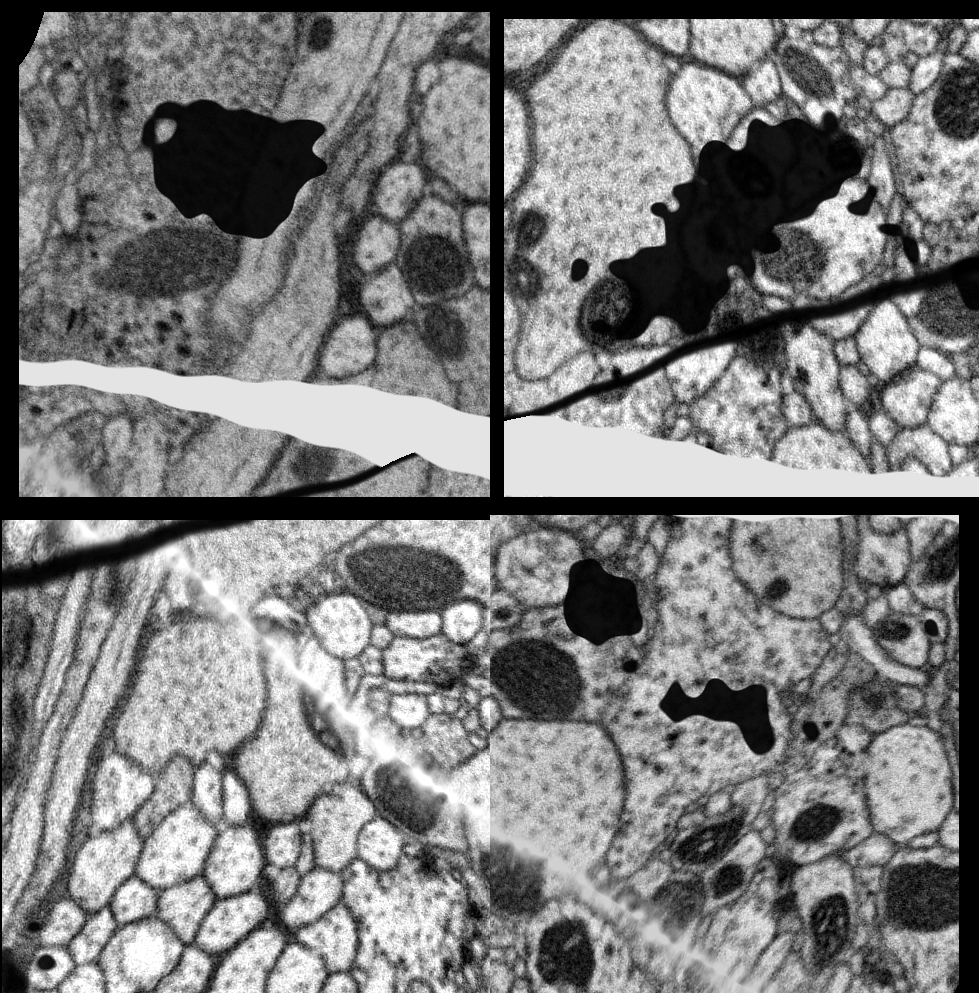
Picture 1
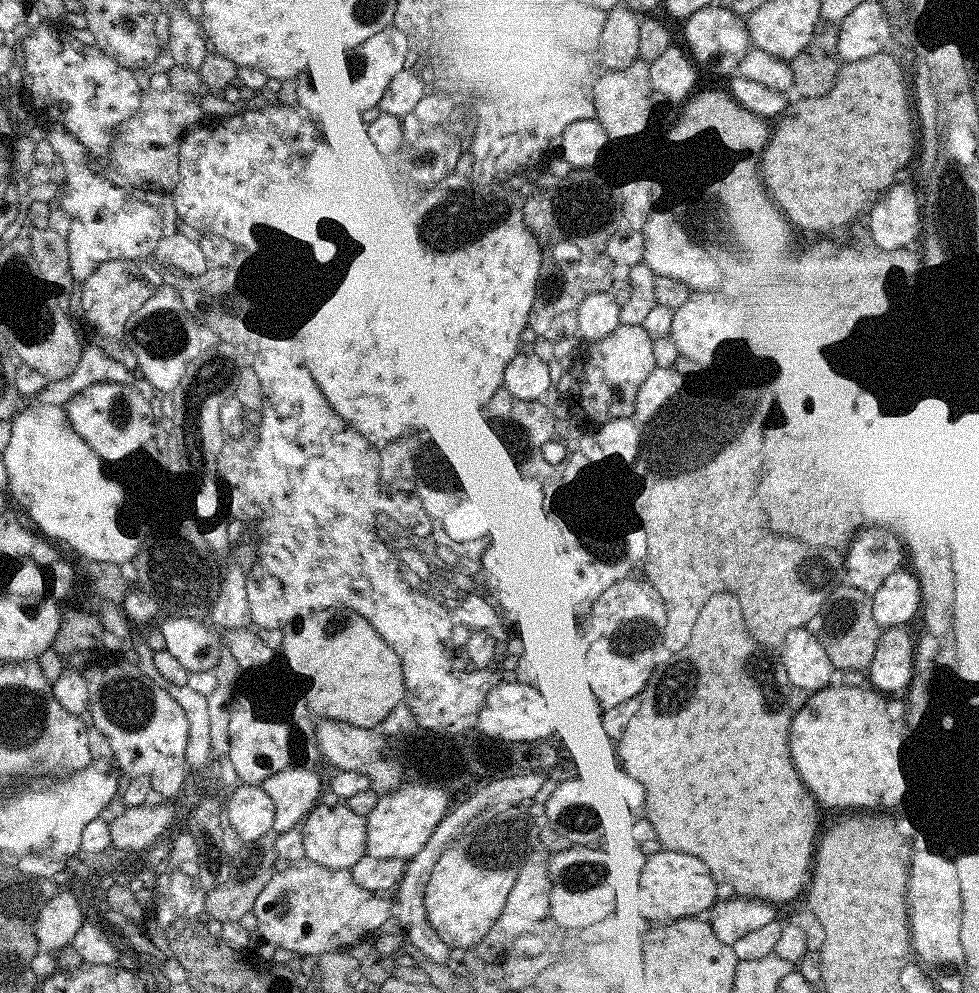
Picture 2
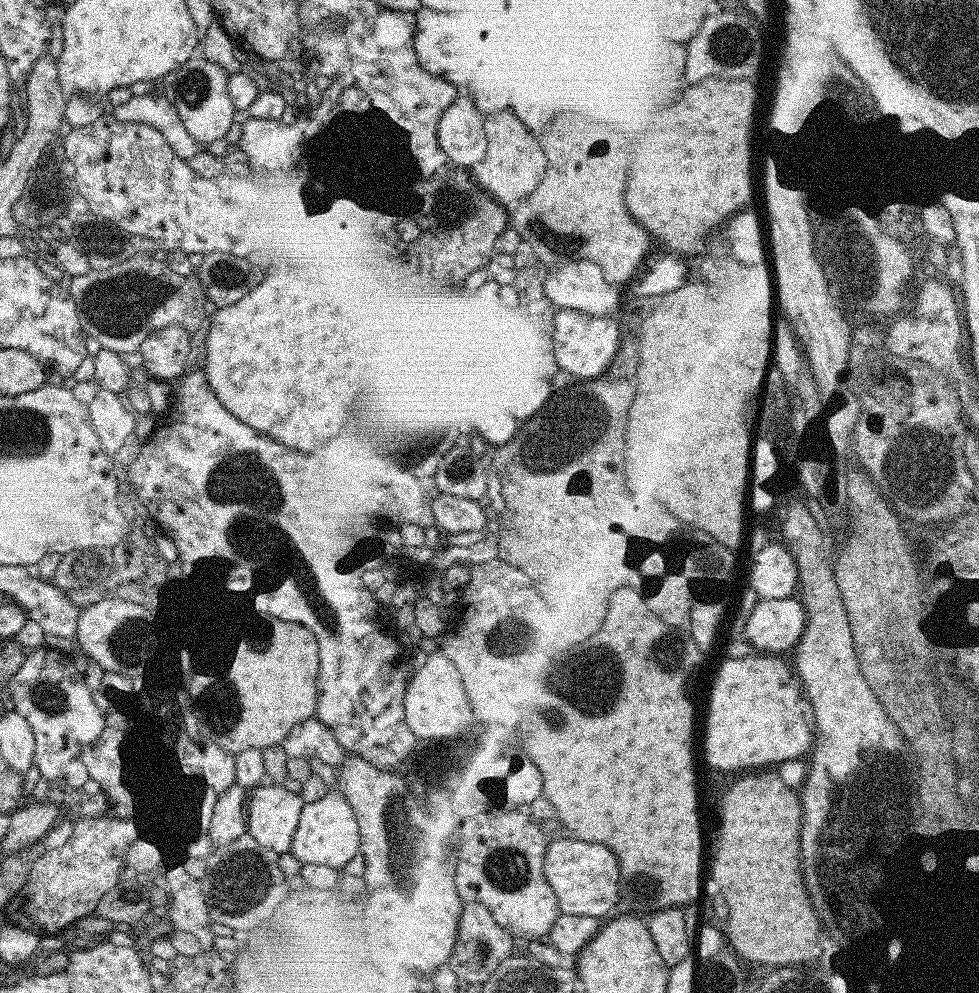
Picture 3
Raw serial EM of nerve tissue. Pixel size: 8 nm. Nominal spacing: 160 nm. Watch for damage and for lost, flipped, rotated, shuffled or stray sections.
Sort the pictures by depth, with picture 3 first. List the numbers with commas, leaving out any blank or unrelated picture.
3, 1, 2

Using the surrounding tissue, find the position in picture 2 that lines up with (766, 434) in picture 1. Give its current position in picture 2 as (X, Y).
(404, 699)

